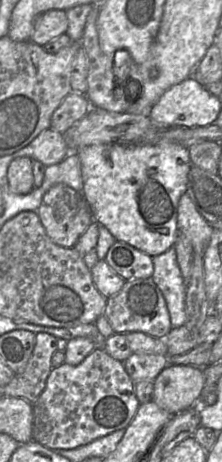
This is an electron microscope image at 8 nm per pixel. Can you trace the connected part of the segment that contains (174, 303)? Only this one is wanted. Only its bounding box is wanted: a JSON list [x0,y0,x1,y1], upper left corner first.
[152,247,185,328]

